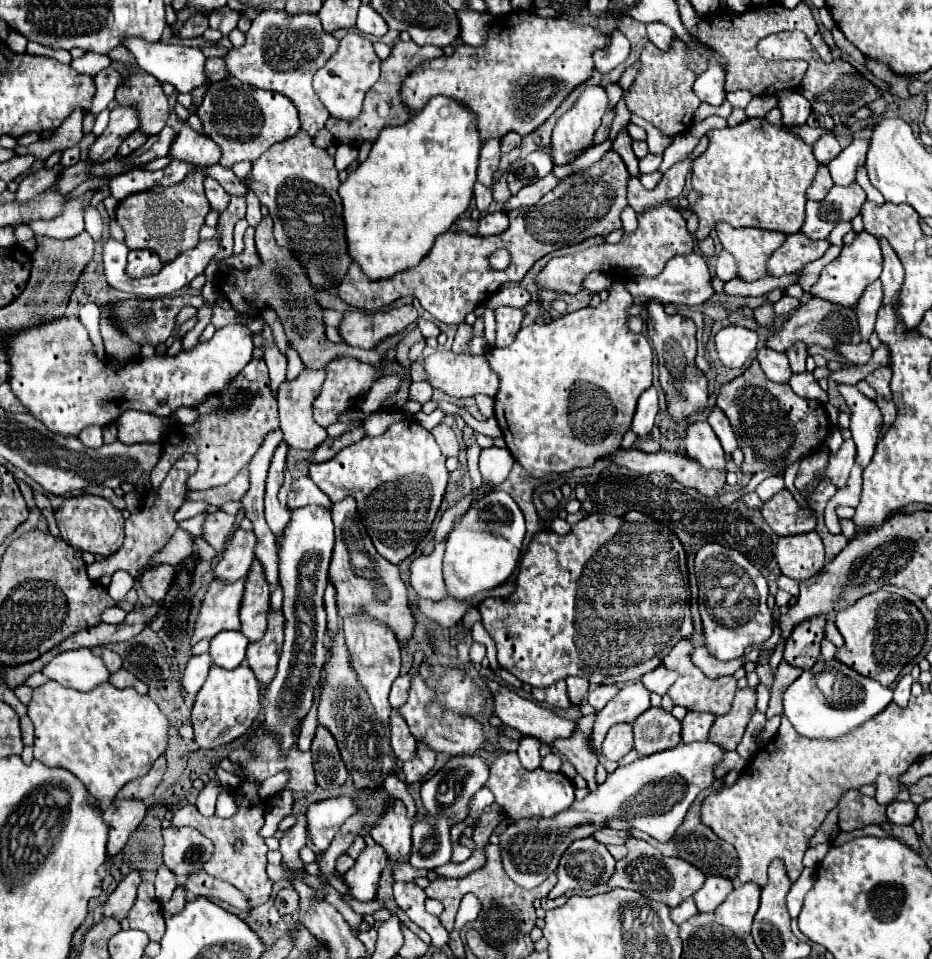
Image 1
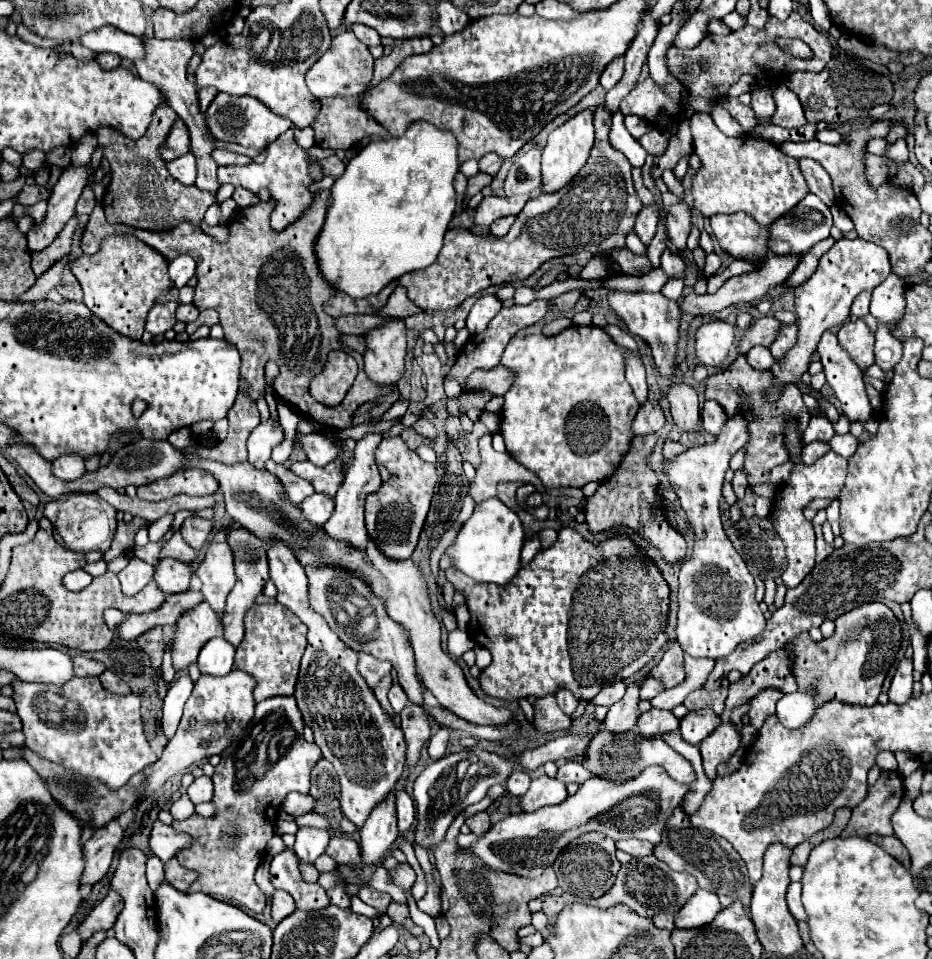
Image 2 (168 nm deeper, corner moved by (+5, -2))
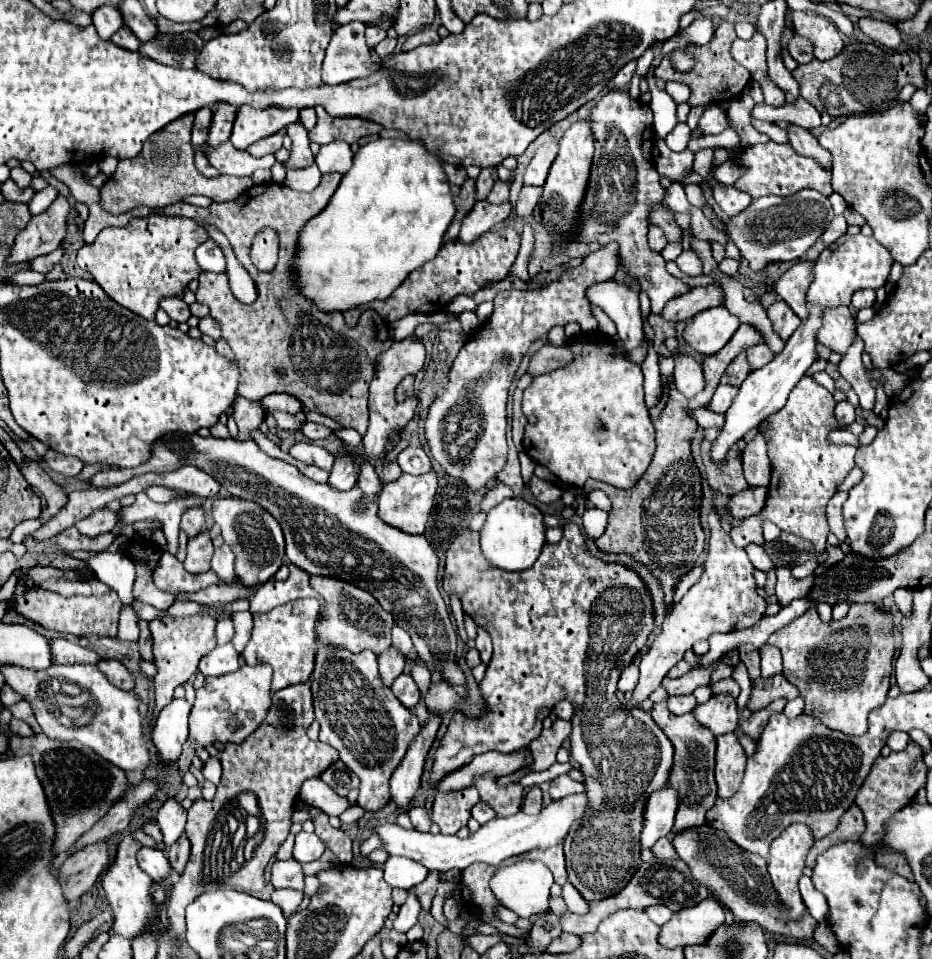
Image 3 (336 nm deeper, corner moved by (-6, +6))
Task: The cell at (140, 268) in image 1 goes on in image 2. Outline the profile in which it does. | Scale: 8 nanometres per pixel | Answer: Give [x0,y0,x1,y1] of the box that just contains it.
[72,237,170,339]

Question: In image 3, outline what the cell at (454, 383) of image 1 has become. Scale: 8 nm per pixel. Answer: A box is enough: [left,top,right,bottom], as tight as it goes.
[529,345,573,375]

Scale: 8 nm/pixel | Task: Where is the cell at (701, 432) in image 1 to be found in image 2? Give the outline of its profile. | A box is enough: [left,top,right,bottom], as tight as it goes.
[668,381,700,433]

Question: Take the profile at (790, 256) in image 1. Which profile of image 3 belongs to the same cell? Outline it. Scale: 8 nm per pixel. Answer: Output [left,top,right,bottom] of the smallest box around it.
[661,285,723,323]

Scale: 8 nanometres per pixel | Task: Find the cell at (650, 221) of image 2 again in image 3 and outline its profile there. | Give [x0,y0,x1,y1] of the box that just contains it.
[649,227,667,253]

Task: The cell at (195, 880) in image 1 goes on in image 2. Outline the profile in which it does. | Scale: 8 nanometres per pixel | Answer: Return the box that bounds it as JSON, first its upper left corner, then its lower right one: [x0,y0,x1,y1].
[164,859,200,893]

